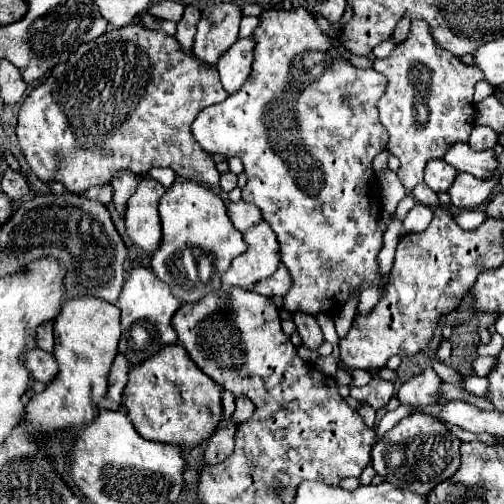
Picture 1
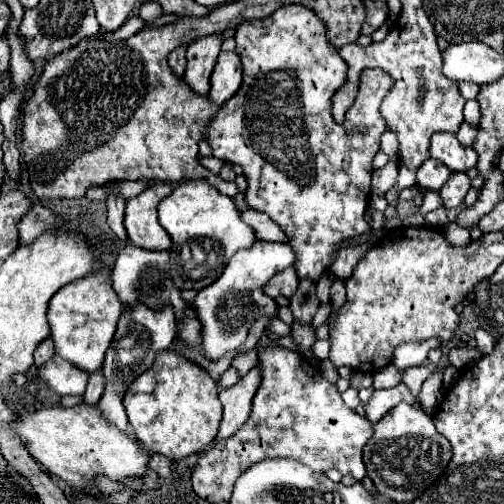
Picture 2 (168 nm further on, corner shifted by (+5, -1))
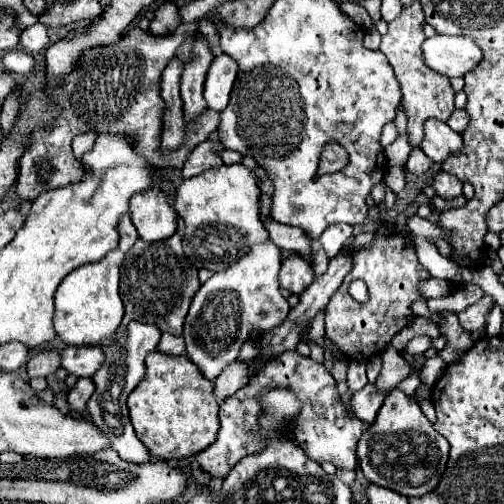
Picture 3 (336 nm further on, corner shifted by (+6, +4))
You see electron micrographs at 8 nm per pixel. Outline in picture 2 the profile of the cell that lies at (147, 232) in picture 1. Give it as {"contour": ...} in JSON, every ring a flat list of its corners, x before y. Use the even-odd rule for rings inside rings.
{"contour":[[154,183,146,187,140,195,126,201,126,231,132,245,138,245,142,249,150,251,164,251,170,249,172,239,158,223,158,203,168,197,172,191,172,185,168,183]]}

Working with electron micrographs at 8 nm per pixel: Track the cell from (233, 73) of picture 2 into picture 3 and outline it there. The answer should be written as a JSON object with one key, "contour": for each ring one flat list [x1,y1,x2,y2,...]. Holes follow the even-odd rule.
{"contour":[[227,54,215,56,205,78,205,100,209,108,221,112,227,106,235,78,237,78,237,62]]}

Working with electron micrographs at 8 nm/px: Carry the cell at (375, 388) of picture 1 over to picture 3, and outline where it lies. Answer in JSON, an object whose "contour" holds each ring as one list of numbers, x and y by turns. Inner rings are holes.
{"contour":[[419,336,419,338,413,338,413,340,407,344,405,354,407,354,407,356,411,356,411,358,417,358,417,356,423,356,423,352,425,352,429,346,431,346,429,338]]}

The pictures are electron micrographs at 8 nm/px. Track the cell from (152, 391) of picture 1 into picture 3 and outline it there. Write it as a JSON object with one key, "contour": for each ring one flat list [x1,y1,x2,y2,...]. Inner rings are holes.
{"contour":[[151,352,147,356,147,374,129,394,127,406,137,438,161,460,193,456,217,438,219,402,215,398,215,386,187,356]]}

